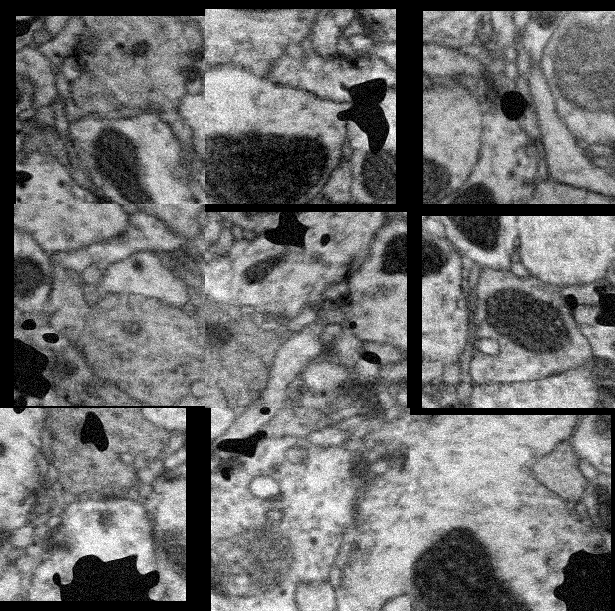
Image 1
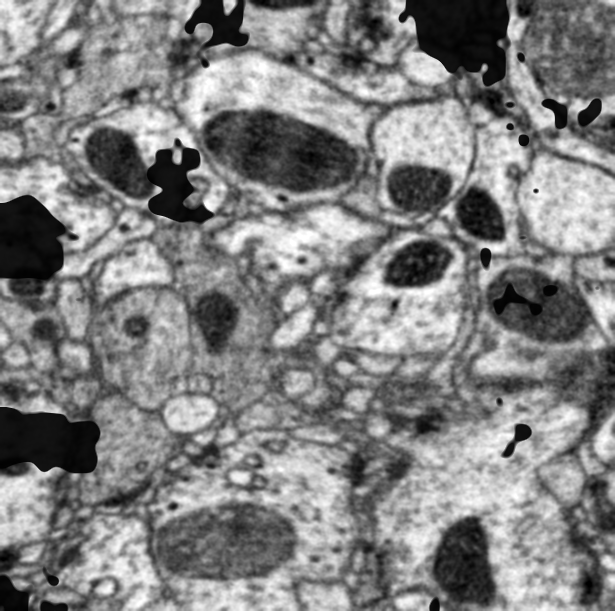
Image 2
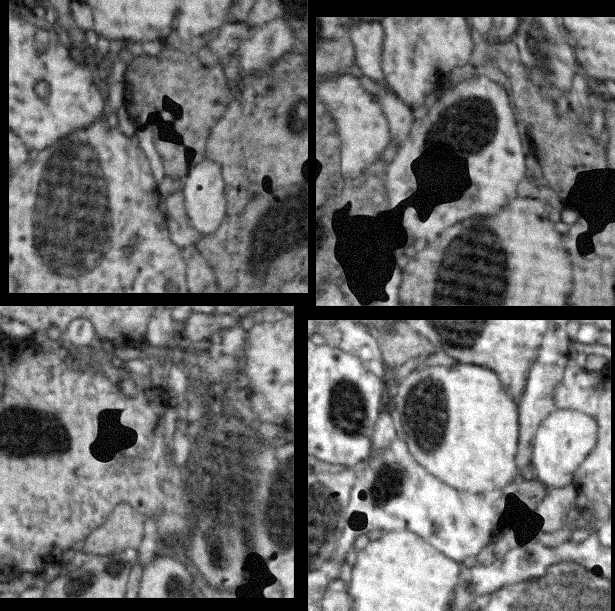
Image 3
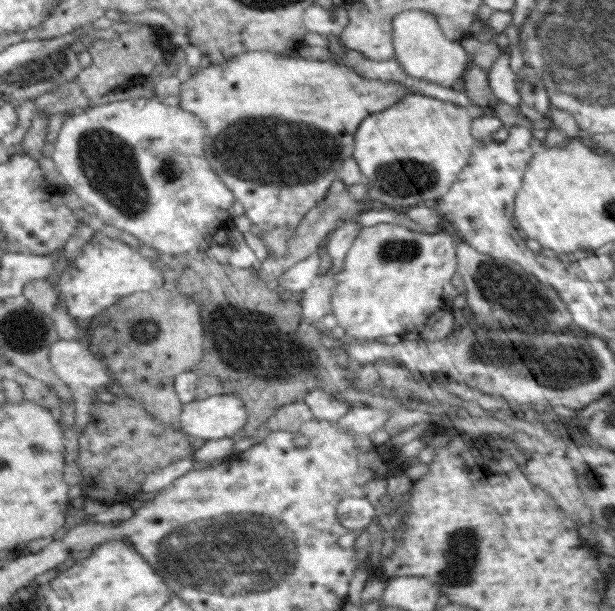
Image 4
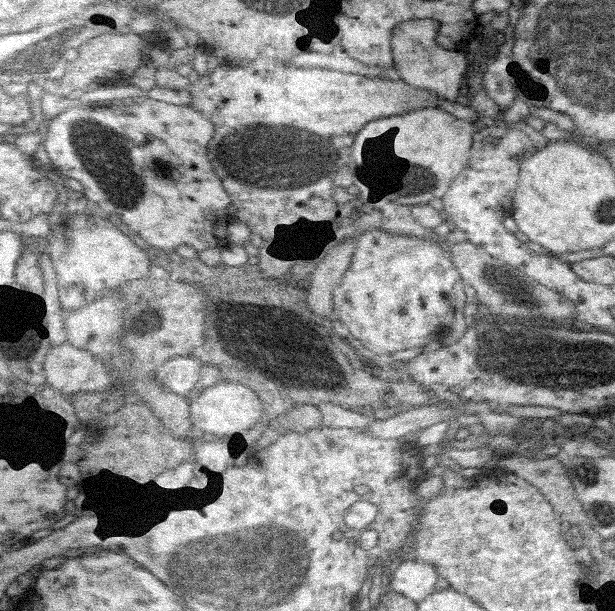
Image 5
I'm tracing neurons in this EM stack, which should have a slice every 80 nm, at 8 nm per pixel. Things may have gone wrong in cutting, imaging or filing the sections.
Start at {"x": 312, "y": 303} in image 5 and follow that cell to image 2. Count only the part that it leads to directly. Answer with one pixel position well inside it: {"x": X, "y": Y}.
{"x": 291, "y": 331}

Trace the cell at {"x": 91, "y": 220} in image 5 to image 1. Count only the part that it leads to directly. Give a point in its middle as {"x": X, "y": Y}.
{"x": 144, "y": 276}

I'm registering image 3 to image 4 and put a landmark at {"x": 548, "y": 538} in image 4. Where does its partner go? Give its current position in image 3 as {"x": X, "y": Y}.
{"x": 60, "y": 517}

